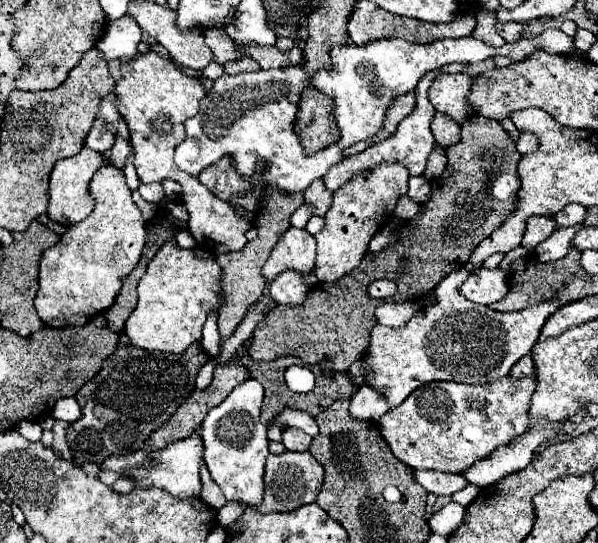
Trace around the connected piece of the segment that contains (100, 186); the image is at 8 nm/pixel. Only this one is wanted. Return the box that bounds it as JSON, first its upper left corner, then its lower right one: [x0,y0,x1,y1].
[34,166,146,328]

